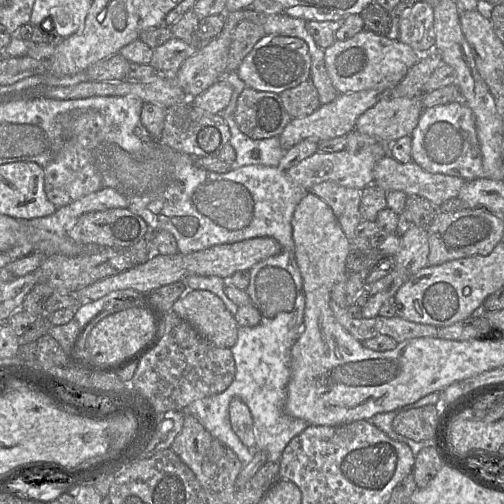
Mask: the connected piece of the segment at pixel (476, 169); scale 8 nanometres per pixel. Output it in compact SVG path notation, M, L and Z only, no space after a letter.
M463 101L424 109L411 135L412 161L430 173L472 181L483 177L482 154L472 110Z

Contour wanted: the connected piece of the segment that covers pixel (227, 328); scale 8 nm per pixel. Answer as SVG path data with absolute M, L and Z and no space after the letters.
M209 291L186 293L173 304L172 311L216 347L231 349L237 342L238 324L234 316Z

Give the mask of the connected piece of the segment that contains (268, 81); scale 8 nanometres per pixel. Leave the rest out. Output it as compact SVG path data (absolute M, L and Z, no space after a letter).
M269 34L255 44L236 70L247 87L275 94L280 94L308 81L310 72L311 57L304 40L297 37Z

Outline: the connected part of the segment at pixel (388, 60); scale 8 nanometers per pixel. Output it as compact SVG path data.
M362 30L347 40L336 40L324 50L324 54L329 77L339 94L372 88L392 91L421 57L421 54L400 40L391 40L368 30Z

